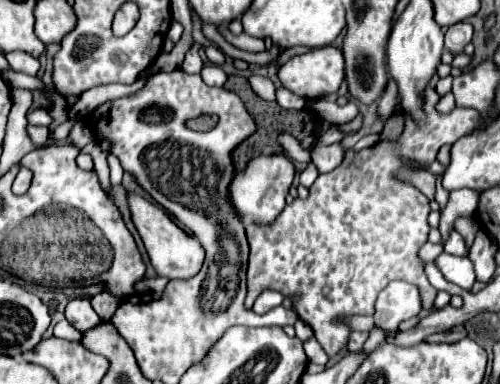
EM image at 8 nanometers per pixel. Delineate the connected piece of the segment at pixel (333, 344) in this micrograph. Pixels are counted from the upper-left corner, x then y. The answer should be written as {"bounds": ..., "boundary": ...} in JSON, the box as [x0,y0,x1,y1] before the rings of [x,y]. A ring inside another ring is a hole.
{"bounds":[246,86,480,358],"boundary":[[[428,86],[422,94],[422,110],[424,120],[416,122],[410,114],[404,114],[404,130],[396,140],[382,140],[370,148],[360,152],[346,150],[344,160],[338,168],[328,174],[320,174],[314,184],[310,186],[310,196],[306,200],[296,198],[288,204],[282,214],[270,226],[246,224],[246,236],[250,244],[250,258],[248,258],[248,296],[246,308],[250,310],[256,296],[264,288],[272,288],[282,292],[284,296],[298,296],[296,310],[302,322],[306,322],[314,338],[320,342],[328,358],[334,358],[342,350],[348,348],[348,340],[352,334],[350,324],[346,318],[352,316],[372,316],[374,314],[374,300],[378,292],[392,280],[406,280],[420,290],[422,308],[426,312],[434,310],[434,300],[438,290],[432,288],[428,276],[424,272],[424,262],[418,256],[420,246],[428,240],[428,198],[414,188],[410,182],[398,180],[398,170],[426,170],[434,160],[438,150],[444,144],[456,142],[462,134],[472,132],[480,120],[476,110],[454,108],[450,114],[442,116],[434,110],[438,102],[438,94],[432,86]],[[406,160],[414,160],[418,166],[408,166]]]}

